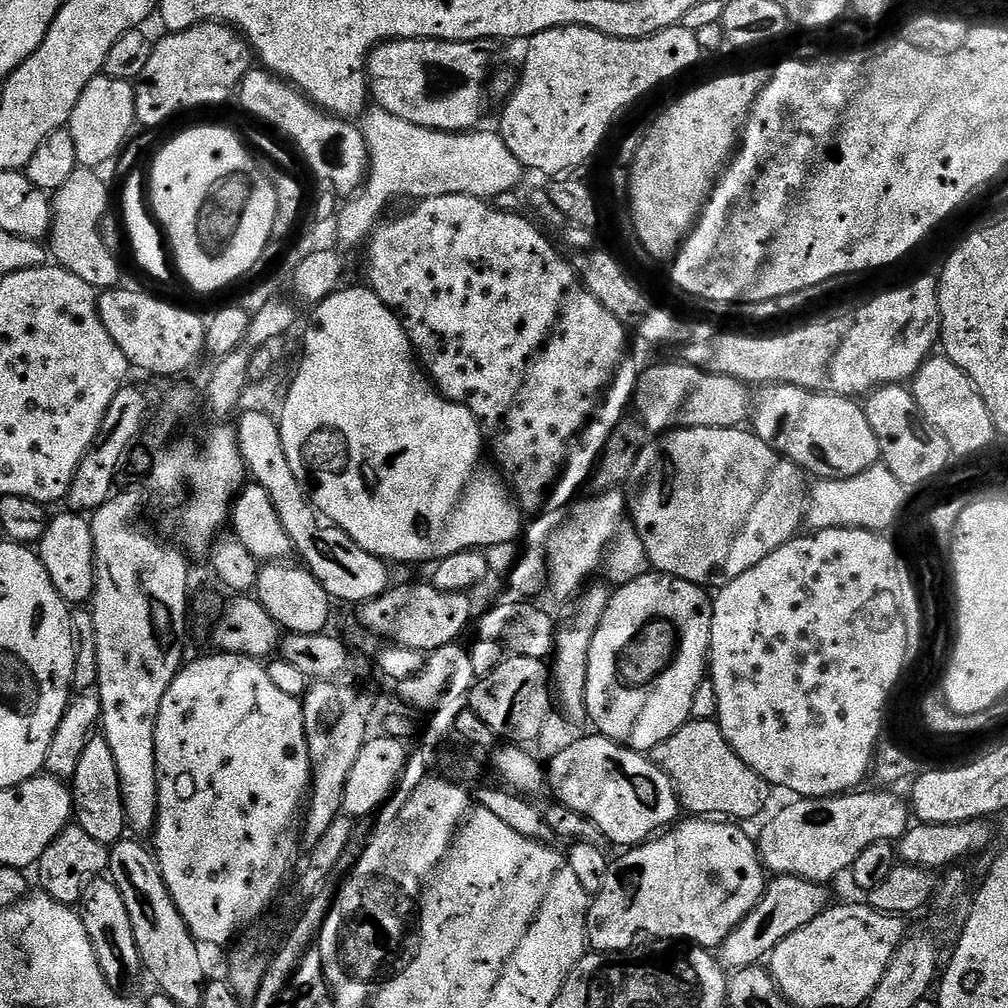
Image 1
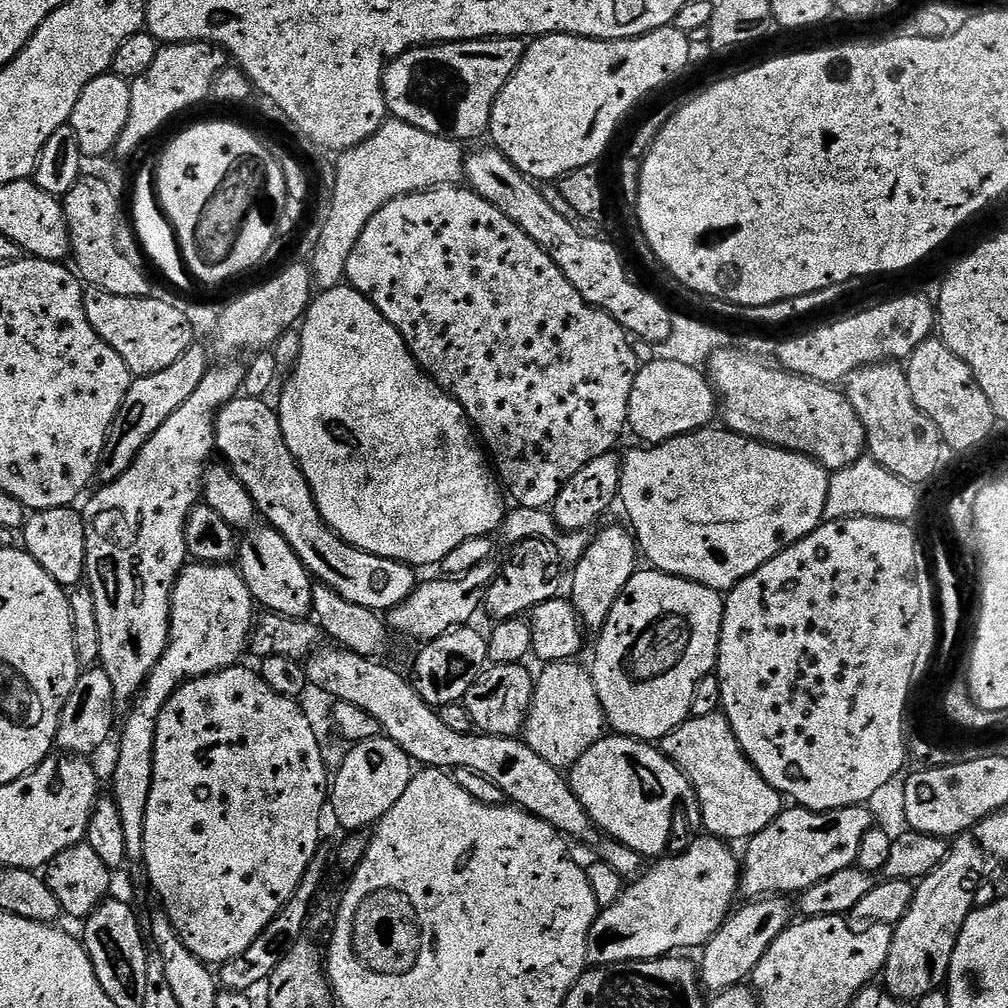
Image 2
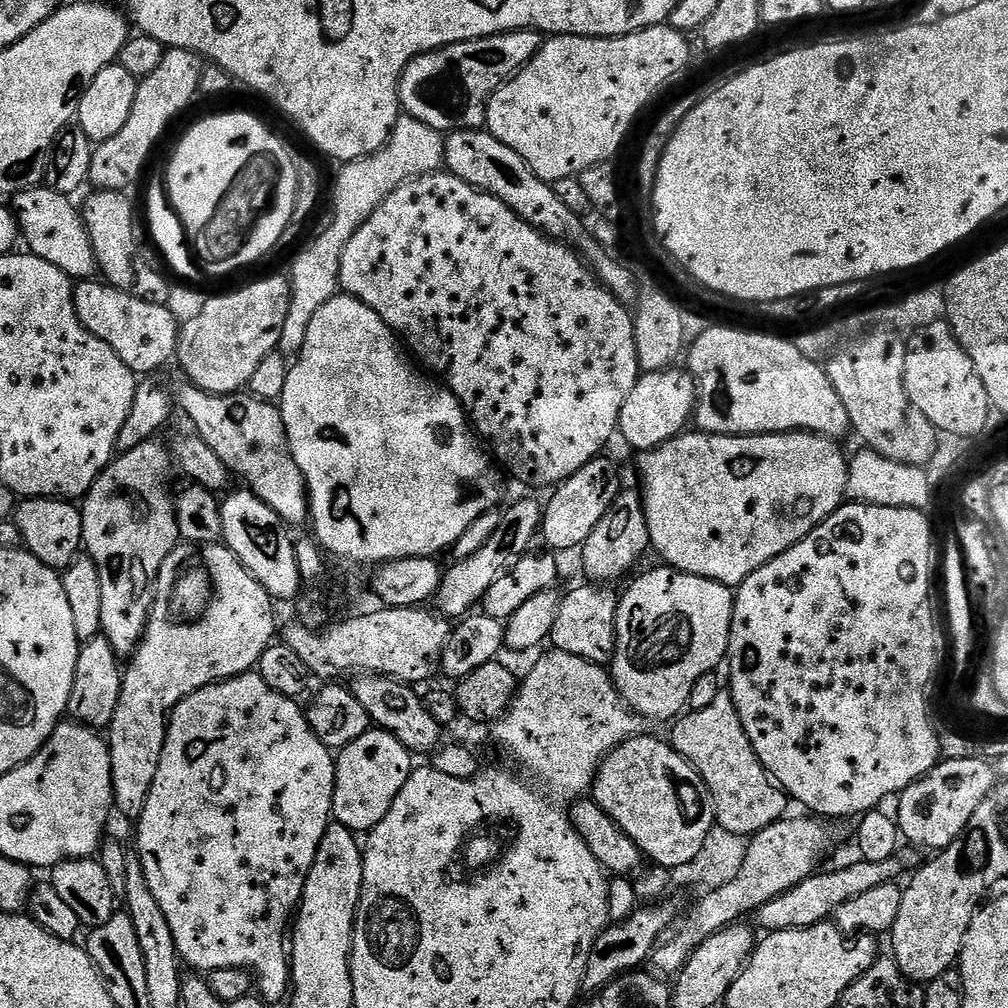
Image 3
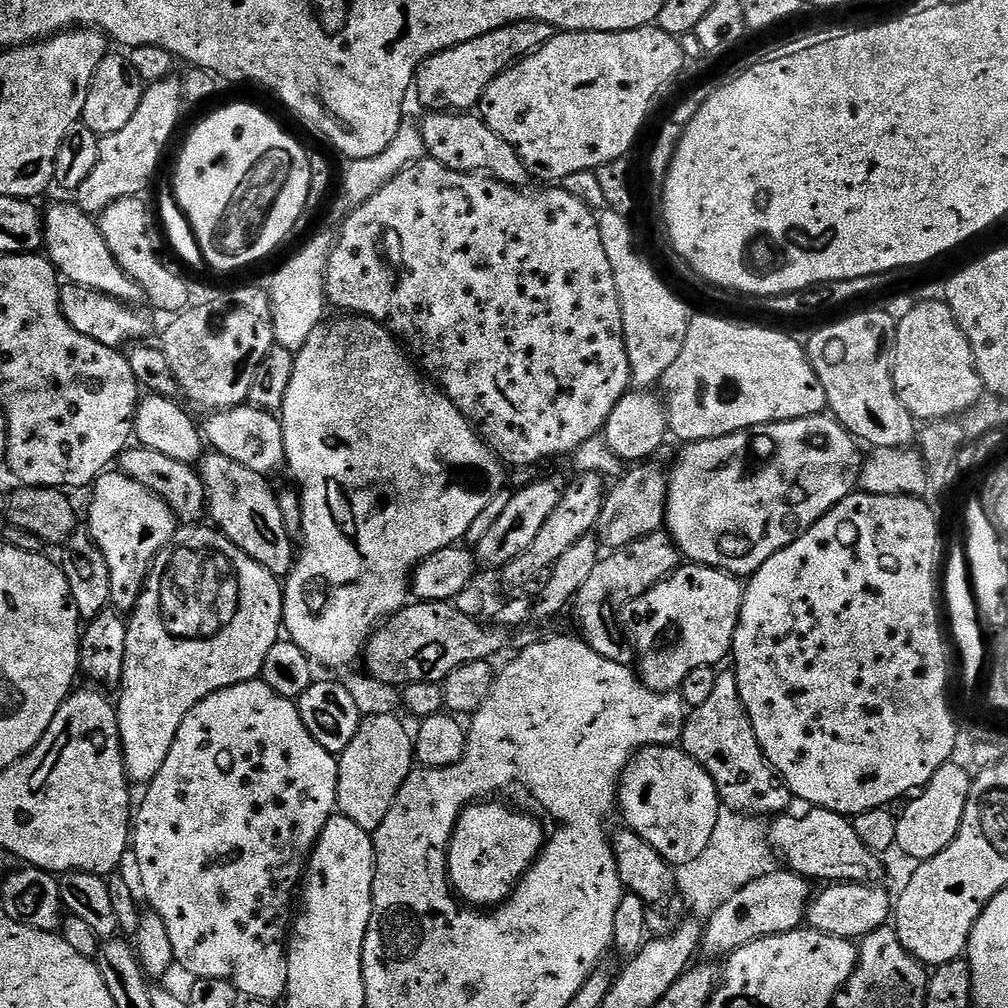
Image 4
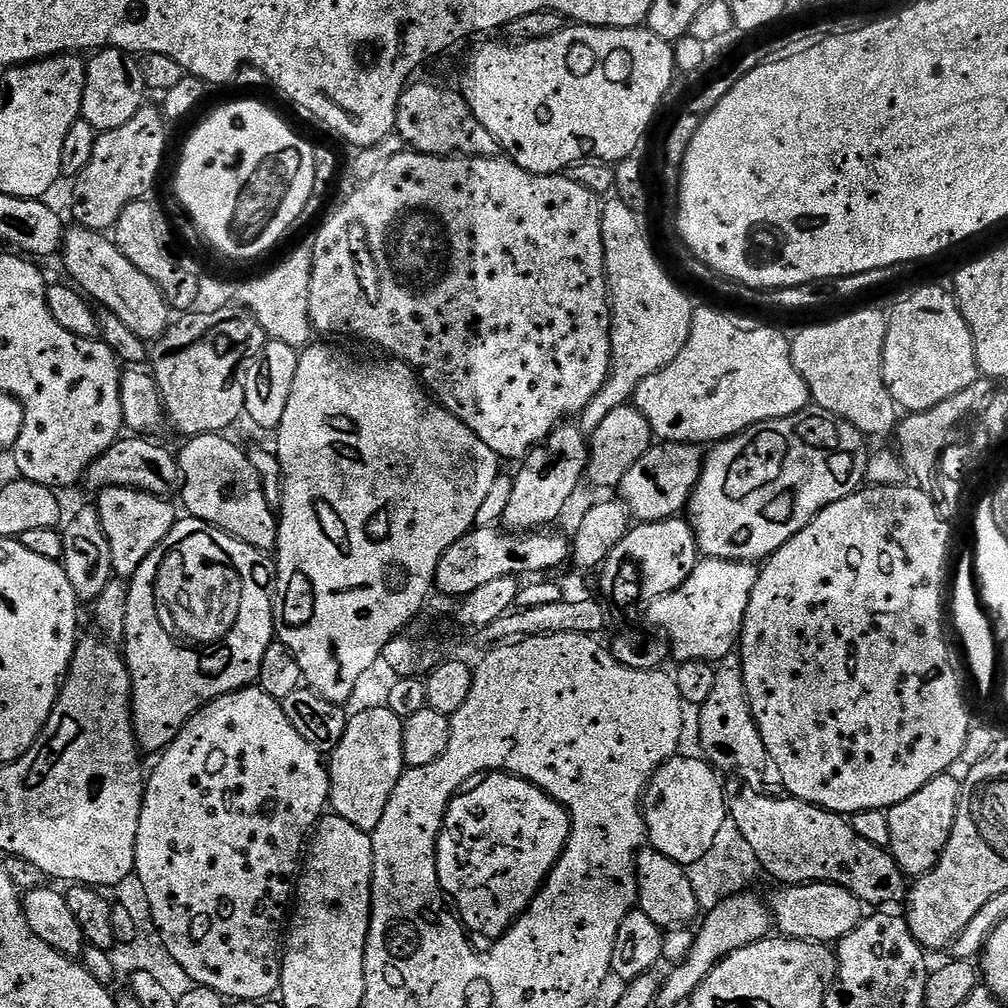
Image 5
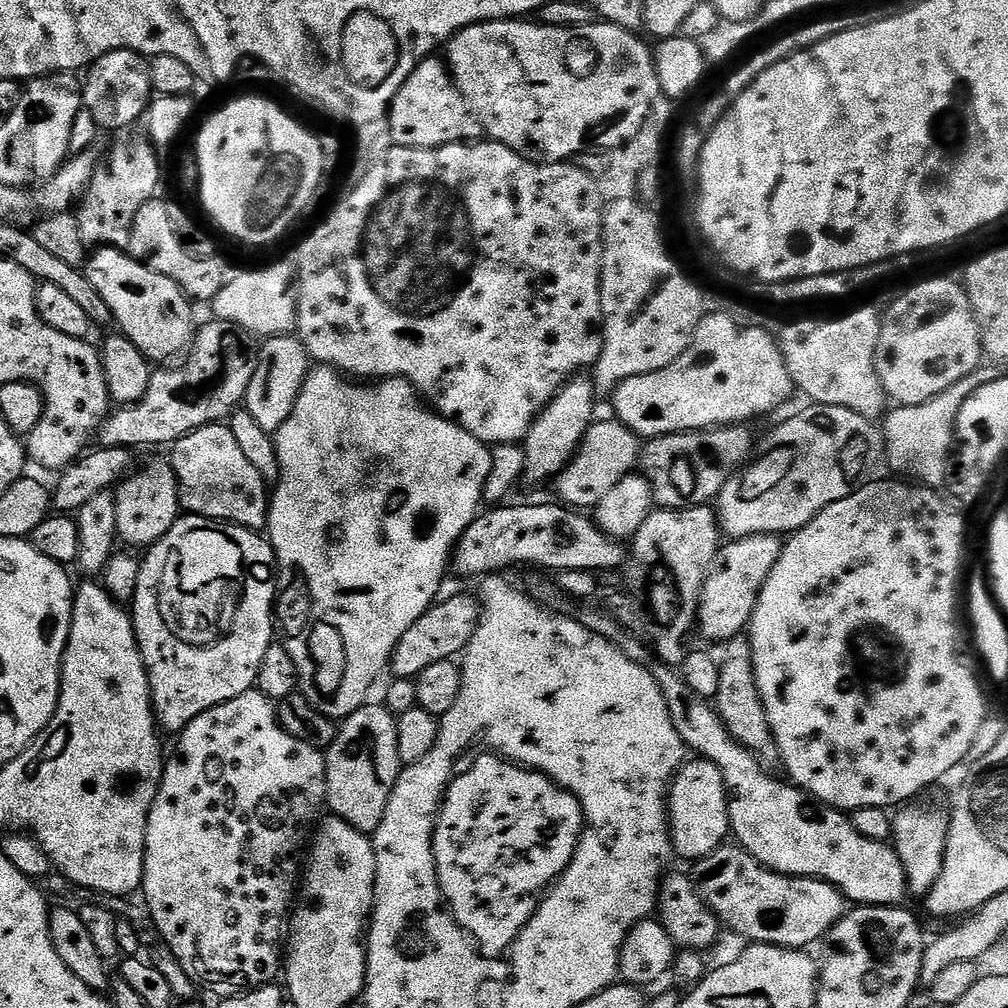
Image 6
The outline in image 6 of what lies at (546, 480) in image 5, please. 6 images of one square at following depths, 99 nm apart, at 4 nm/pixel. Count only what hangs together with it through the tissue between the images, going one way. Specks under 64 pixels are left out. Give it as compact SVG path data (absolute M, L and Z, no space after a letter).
M573 378L561 388L559 394L540 411L530 426L522 444L526 454L527 483L540 484L559 476L560 471L576 457L586 430L594 422L592 407L596 404L596 392L585 378Z

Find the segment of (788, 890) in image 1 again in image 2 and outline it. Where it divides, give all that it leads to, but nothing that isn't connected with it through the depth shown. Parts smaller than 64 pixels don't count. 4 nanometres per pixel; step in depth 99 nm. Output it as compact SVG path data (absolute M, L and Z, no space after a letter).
M773 894L767 898L753 899L745 908L737 907L724 925L708 939L699 953L698 975L701 985L709 993L724 992L728 988L743 985L751 977L758 962L762 962L762 954L766 954L778 934L785 932L789 924L793 923L793 905L791 908L784 900L787 899L783 895Z

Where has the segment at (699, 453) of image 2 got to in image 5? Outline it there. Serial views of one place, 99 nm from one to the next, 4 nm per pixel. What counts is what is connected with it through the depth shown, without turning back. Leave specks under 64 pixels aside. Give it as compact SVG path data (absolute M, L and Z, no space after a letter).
M805 410L786 418L767 420L761 424L755 424L752 428L747 428L744 432L739 432L736 436L729 436L728 439L719 441L705 455L704 469L698 478L696 489L693 490L692 498L688 501L686 509L687 519L690 521L696 535L697 549L705 557L713 560L737 560L743 564L750 564L769 559L783 544L790 542L790 538L794 538L794 534L801 532L816 515L822 510L826 510L826 506L830 506L834 502L842 502L842 498L847 496L853 496L865 483L867 464L870 457L870 449L868 450L867 443L869 444L869 441L864 433L858 431L854 426L850 426L850 422L846 422L840 416L819 410Z

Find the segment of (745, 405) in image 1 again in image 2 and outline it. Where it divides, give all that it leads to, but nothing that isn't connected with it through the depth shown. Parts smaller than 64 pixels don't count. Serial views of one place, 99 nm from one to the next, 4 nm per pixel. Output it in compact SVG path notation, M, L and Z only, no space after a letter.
M663 358L652 360L649 364L641 363L637 367L634 386L630 390L627 422L630 432L640 439L637 441L648 446L661 444L663 440L707 428L717 416L718 393L701 369Z

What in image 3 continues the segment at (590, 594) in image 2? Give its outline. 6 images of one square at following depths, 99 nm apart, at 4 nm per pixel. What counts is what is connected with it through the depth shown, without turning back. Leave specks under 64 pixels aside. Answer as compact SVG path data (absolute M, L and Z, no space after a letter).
M621 490L614 506L606 510L602 522L594 526L594 534L586 538L582 546L584 552L584 572L589 576L589 581L600 586L608 586L611 580L620 580L647 552L650 552L650 530L647 529L647 518L644 513L644 504L641 493L634 490Z

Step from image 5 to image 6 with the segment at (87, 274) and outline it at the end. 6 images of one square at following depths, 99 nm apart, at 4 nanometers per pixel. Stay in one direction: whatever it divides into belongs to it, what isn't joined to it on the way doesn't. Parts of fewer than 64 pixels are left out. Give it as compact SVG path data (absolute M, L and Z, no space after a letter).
M118 248L95 249L87 257L86 271L94 290L98 290L106 306L110 306L113 321L117 325L120 323L119 331L138 346L149 362L162 364L171 361L168 360L171 356L179 357L191 345L193 305L180 285L166 278L166 274L150 270L127 251Z

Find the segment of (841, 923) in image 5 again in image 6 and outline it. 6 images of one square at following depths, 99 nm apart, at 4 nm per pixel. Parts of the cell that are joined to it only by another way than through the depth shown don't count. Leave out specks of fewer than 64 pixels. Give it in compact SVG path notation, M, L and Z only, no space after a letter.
M721 846L715 848L714 851L709 856L703 856L701 860L695 861L691 865L690 875L692 877L692 883L695 884L696 888L700 892L700 896L704 899L705 904L711 908L712 912L716 915L716 919L720 921L721 925L733 928L740 936L745 936L745 941L754 944L777 944L780 948L799 948L801 950L807 949L809 946L807 944L812 944L815 942L823 941L824 935L829 932L830 929L837 922L844 917L846 911L846 901L844 896L840 891L834 887L833 884L828 884L825 880L808 880L804 876L783 876L777 872L772 872L768 868L761 866L755 858L752 857L748 852L744 851L743 848L739 846Z

